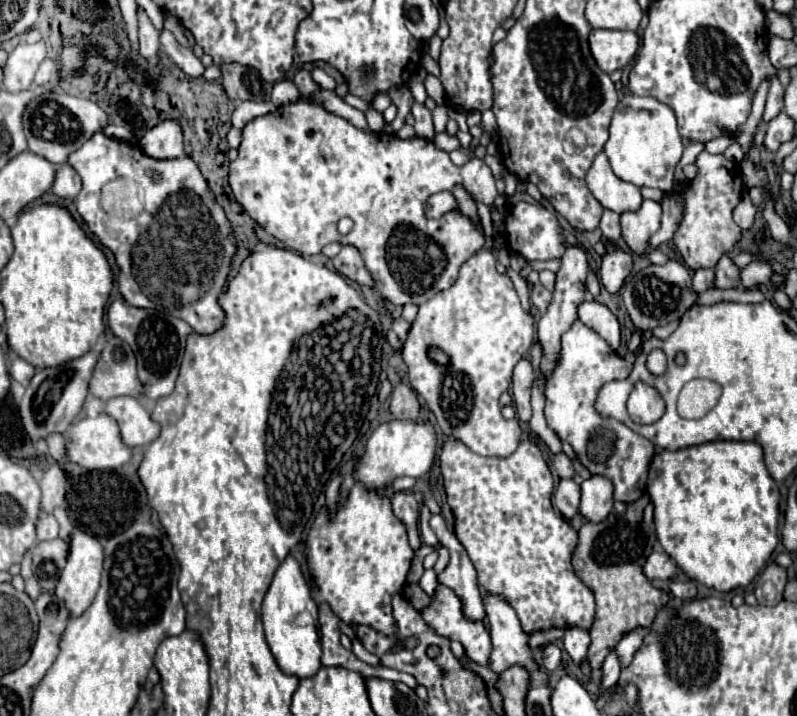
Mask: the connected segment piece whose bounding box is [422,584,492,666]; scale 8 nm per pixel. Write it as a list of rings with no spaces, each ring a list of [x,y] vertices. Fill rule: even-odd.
[[[442,584],[436,588],[432,604],[422,610],[422,618],[426,618],[426,622],[430,622],[438,634],[460,640],[470,660],[488,666],[492,652],[490,634],[482,622],[470,622],[464,618],[462,604],[450,588]]]

